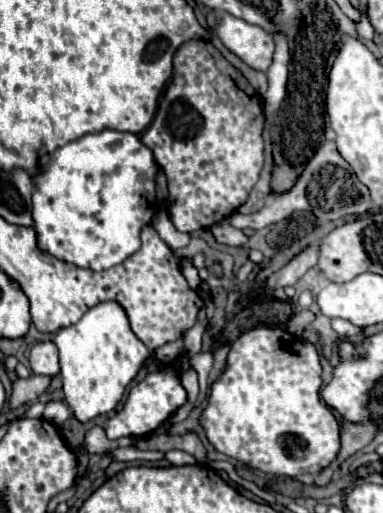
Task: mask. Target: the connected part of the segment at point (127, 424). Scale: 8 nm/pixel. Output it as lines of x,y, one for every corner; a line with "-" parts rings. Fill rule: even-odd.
169,363
165,367
161,367
155,373
147,373
147,377
143,381
139,381
137,385
133,385
129,389
127,401
125,405
115,411
107,423
105,423
105,433
109,439
121,439
121,437
145,437
149,433
153,433
157,427
161,427
179,407
183,407
187,403
187,391
181,385
179,373
175,371
175,367

